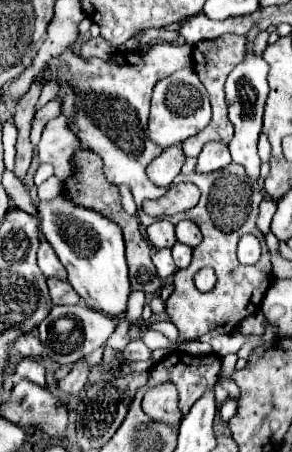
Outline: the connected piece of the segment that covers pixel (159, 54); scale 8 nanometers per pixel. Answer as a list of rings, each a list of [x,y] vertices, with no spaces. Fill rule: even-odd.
[[[157,43],[147,53],[123,51],[111,55],[109,59],[83,59],[81,55],[73,53],[73,47],[69,47],[59,57],[47,61],[47,67],[41,73],[45,81],[59,81],[57,99],[61,99],[63,115],[71,115],[71,131],[81,139],[81,145],[101,155],[107,181],[116,186],[129,186],[143,227],[157,221],[155,217],[147,217],[143,213],[143,201],[158,199],[169,189],[151,183],[145,172],[149,161],[163,151],[151,143],[147,133],[151,91],[159,79],[191,65],[193,47],[187,43]]]

